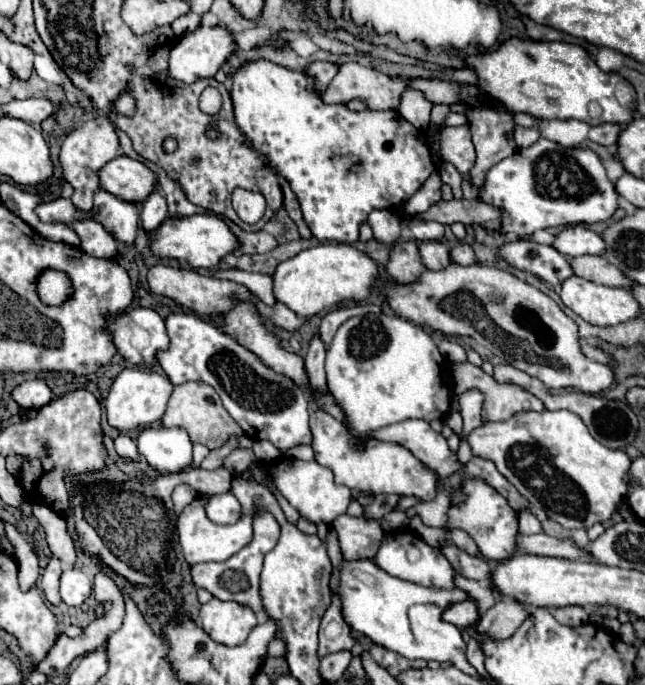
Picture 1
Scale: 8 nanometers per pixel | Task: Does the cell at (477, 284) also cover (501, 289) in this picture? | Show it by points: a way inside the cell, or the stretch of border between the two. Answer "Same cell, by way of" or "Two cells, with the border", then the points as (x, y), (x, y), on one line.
Same cell, by way of (478, 285)

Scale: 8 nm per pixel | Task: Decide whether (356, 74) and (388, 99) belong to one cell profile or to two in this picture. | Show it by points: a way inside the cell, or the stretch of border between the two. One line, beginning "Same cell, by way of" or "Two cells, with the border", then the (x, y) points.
Same cell, by way of (372, 90)

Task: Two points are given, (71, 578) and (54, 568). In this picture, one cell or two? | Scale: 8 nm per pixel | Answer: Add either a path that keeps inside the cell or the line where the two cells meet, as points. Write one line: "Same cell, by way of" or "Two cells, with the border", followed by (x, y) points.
Two cells, with the border (61, 601), (61, 597), (59, 594), (59, 580), (66, 566)

